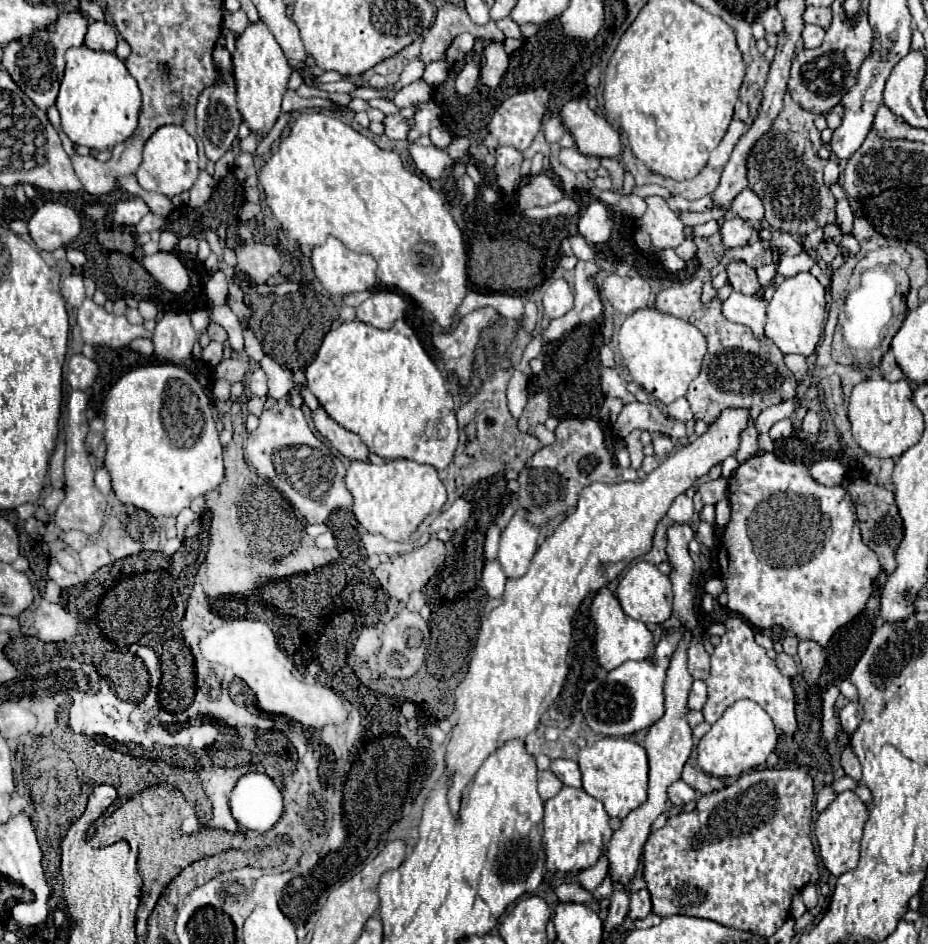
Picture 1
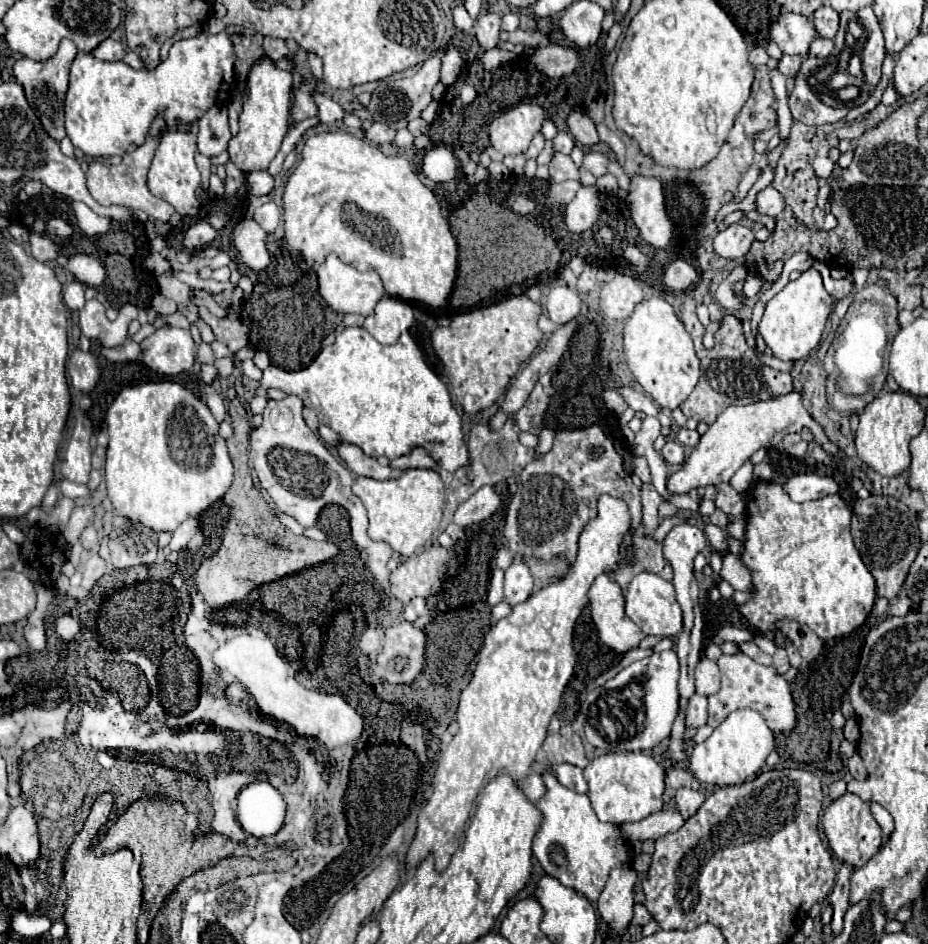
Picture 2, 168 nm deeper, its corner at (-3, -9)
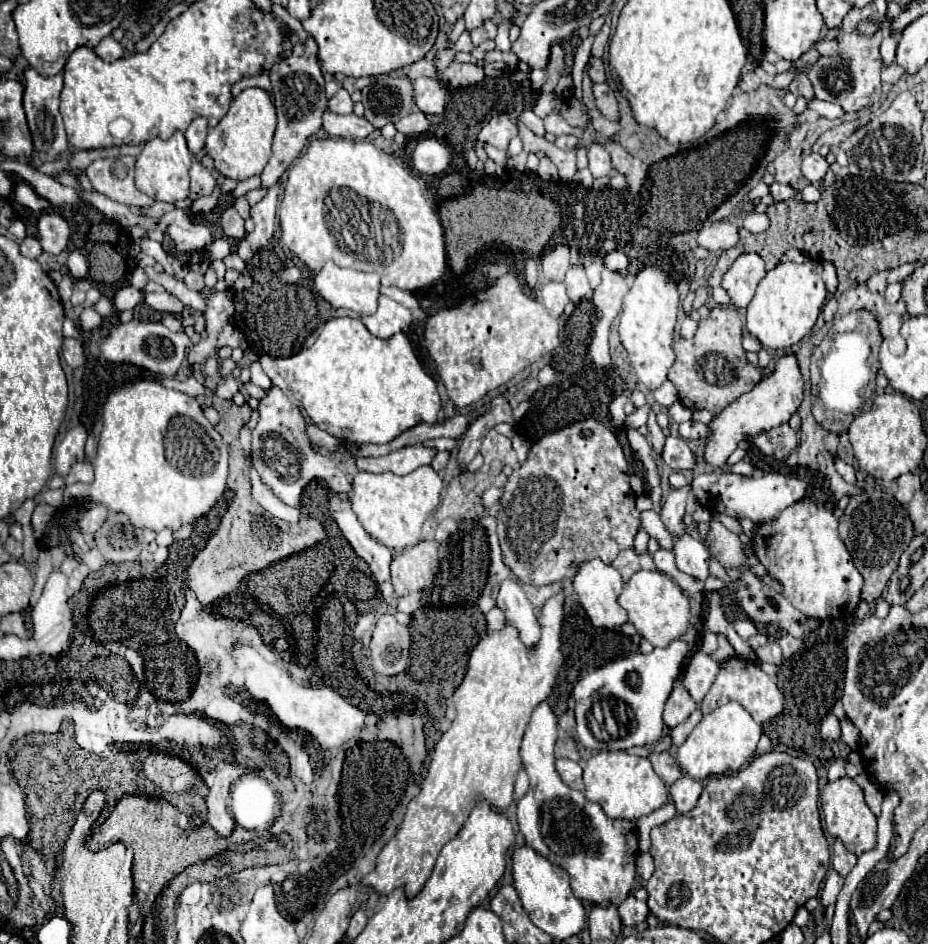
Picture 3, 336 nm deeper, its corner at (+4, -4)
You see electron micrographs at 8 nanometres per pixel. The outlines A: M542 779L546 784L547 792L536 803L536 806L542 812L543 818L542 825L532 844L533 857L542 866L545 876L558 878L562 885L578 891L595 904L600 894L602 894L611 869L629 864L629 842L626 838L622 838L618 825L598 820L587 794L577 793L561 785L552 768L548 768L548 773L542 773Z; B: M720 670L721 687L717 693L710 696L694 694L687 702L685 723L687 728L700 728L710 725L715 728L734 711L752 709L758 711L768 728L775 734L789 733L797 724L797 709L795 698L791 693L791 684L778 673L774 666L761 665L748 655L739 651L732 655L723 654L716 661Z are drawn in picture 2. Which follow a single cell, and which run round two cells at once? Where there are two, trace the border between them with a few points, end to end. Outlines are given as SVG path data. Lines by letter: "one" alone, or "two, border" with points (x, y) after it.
A: one
B: two, border (707, 696), (707, 710), (707, 724)

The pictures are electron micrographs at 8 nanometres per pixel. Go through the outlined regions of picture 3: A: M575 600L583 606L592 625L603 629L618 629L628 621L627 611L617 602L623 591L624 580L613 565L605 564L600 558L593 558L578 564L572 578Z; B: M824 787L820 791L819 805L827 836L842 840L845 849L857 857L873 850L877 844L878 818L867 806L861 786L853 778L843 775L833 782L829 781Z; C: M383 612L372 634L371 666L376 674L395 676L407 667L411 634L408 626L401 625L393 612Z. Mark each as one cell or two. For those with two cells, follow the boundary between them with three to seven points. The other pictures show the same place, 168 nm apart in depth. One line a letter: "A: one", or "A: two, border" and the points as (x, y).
A: one
B: one
C: one

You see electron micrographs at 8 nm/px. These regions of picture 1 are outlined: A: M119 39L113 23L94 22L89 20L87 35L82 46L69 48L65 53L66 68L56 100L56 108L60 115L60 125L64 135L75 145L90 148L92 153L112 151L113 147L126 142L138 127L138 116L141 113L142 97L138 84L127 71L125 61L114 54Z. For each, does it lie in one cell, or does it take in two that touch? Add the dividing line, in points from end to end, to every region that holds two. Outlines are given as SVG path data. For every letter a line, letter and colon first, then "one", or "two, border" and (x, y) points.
A: two, border (83, 43), (92, 49), (113, 52)

